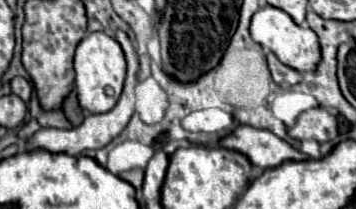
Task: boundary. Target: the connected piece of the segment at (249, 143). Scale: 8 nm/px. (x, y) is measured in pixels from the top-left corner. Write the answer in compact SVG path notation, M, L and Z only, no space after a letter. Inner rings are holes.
M239 126L235 128L235 132L231 132L229 136L225 136L219 146L241 152L243 156L247 156L251 160L253 166L259 168L277 168L287 160L309 160L309 156L305 156L301 150L293 148L291 144L287 144L285 140L281 140L279 136L275 136L269 130L257 130L251 126Z

